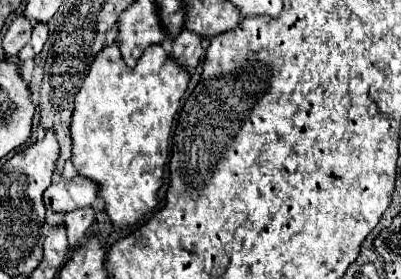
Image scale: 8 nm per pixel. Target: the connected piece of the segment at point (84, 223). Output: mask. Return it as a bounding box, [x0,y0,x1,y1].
[65,207,95,247]

